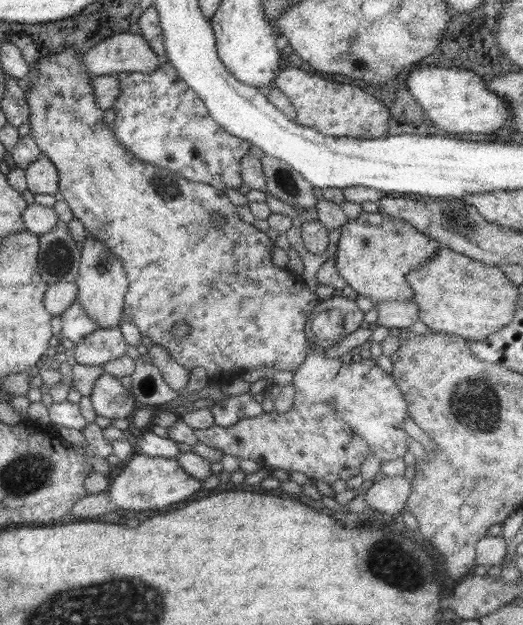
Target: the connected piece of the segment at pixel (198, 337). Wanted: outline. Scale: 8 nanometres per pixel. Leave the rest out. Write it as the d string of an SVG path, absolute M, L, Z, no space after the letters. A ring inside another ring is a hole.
M63 51L57 54L43 57L34 69L36 71L35 85L26 93L26 99L30 108L31 117L27 123L30 125L30 133L37 146L41 149L43 156L49 157L59 173L59 192L63 195L75 218L83 223L88 233L103 241L112 253L122 261L123 267L129 280L128 290L124 297L124 311L121 321L135 324L141 335L149 337L154 344L163 346L169 355L191 372L195 367L203 367L207 371L210 380L215 377L224 377L226 381L236 378L247 369L259 369L259 367L273 367L277 371L295 372L307 358L308 352L313 348L310 345L306 334L306 325L314 316L315 306L321 301L315 292L307 288L307 281L303 279L303 274L290 271L287 268L275 266L271 261L271 253L276 245L275 238L269 232L257 229L253 224L243 222L239 218L238 207L235 206L227 195L215 187L199 182L192 182L180 177L177 173L171 172L161 167L145 164L135 159L129 154L127 149L117 141L113 129L110 128L103 119L104 111L101 110L95 97L93 96L92 80L93 77L86 71L82 56L75 51ZM221 212L225 216L225 223L219 227L213 227L211 214ZM175 323L187 323L191 327L189 336L177 338L173 336L173 325Z

